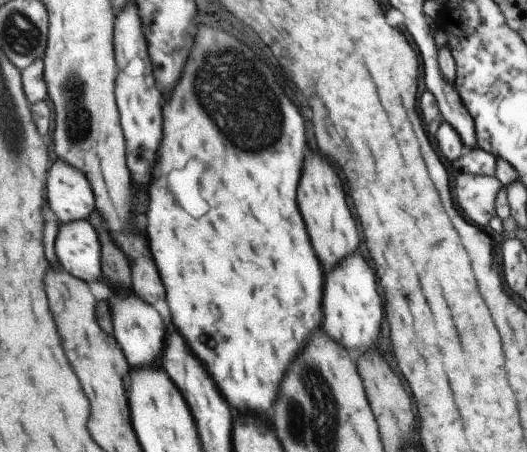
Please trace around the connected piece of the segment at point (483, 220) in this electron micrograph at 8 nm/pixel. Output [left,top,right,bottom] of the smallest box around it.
[454,175,500,227]

